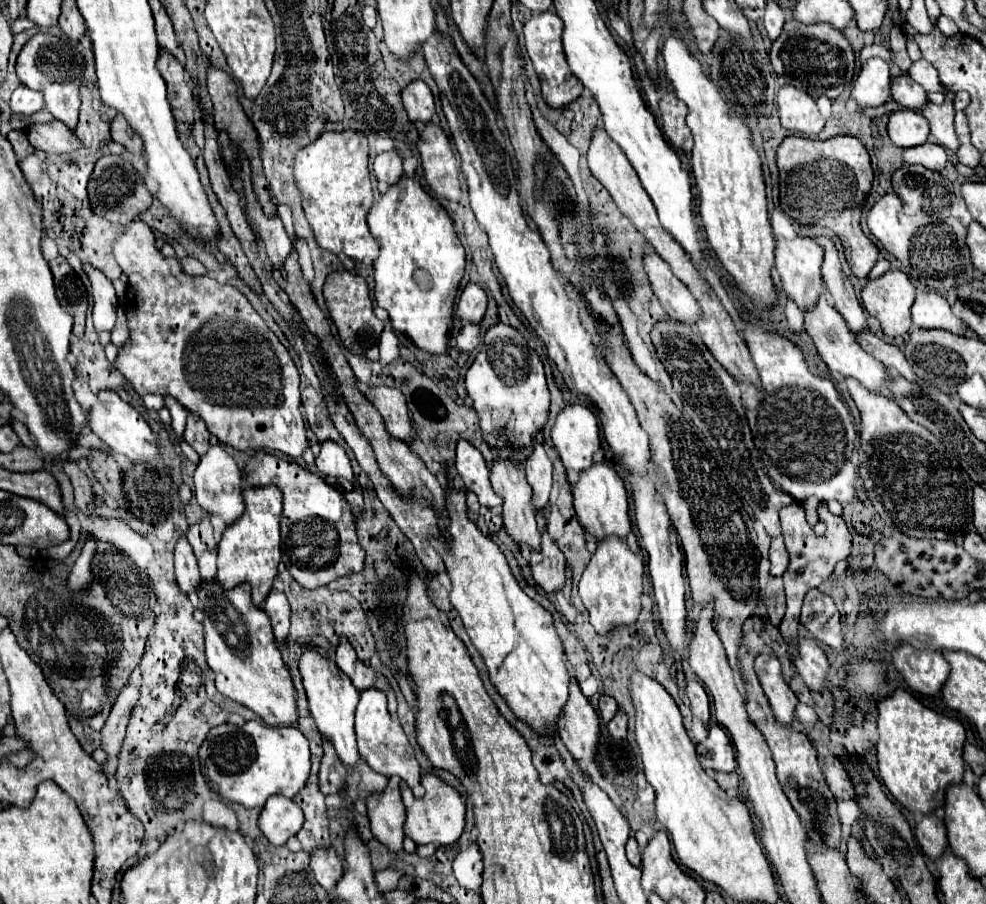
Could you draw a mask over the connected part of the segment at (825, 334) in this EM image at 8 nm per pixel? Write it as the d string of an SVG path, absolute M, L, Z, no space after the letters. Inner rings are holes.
M821 295L817 299L817 303L809 311L803 311L803 317L805 317L805 331L813 339L813 345L817 349L817 353L827 363L831 373L835 371L835 375L853 377L859 383L863 383L863 387L867 387L869 391L885 393L889 397L889 391L883 385L883 381L887 379L885 365L877 363L877 359L873 359L873 355L869 355L867 351L861 349L861 345L857 343L855 335L849 331L845 319L841 319L841 313L825 299L825 295Z

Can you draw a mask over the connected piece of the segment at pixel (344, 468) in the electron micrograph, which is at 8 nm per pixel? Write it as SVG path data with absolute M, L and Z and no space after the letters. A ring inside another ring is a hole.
M327 439L321 443L321 453L319 457L315 459L317 463L317 469L323 473L323 475L331 475L331 477L345 477L345 479L353 479L353 471L351 471L351 461L345 453L345 449Z

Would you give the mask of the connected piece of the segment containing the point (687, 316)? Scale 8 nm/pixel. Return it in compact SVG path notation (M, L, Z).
M649 245L643 249L643 265L651 281L651 289L661 301L667 315L681 323L695 325L699 317L697 301L693 299L689 289L669 271L669 265Z

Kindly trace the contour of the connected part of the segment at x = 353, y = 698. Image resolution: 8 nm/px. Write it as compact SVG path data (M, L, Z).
M311 647L303 649L303 655L299 659L299 671L303 677L303 687L307 691L311 715L313 715L323 739L333 741L337 755L341 757L341 761L345 765L355 765L359 759L359 751L357 751L357 743L355 743L353 717L355 717L355 707L359 703L359 689L337 667L337 663L333 659L323 657L317 649L311 649Z

